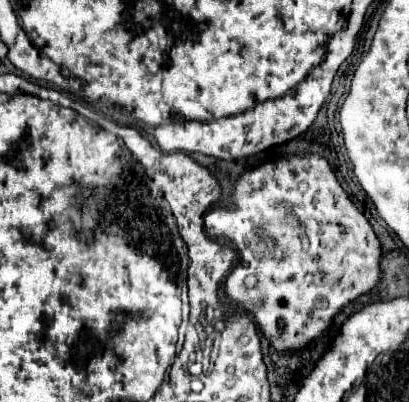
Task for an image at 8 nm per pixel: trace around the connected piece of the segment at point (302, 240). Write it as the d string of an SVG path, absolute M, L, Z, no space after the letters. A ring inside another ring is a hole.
M320 154L284 156L244 172L234 186L232 206L208 210L204 214L204 226L210 238L222 236L238 250L238 264L226 278L226 294L236 306L256 316L260 330L280 352L300 350L322 336L340 312L340 306L372 290L380 280L380 242ZM250 274L256 276L254 288L246 288L244 284ZM278 320L284 320L286 328L280 330Z

